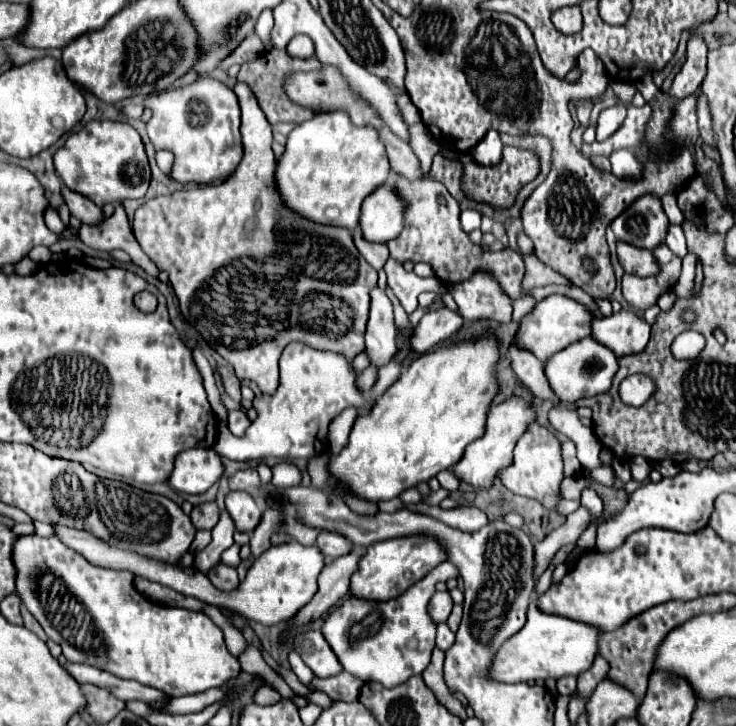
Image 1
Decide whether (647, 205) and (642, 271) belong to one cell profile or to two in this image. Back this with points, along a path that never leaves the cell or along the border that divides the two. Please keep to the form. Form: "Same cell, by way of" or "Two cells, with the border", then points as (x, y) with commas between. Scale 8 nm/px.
Two cells, with the border (618, 240), (624, 241), (625, 243), (632, 245), (633, 247), (638, 247), (639, 249), (649, 250), (650, 252), (652, 252)

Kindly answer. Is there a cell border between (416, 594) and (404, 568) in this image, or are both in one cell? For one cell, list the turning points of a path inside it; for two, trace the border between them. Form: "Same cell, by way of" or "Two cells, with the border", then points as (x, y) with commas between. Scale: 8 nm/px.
Two cells, with the border (349, 595), (370, 602), (390, 601), (402, 595), (411, 585), (423, 579), (429, 571), (432, 571), (437, 565), (442, 564), (446, 560)

